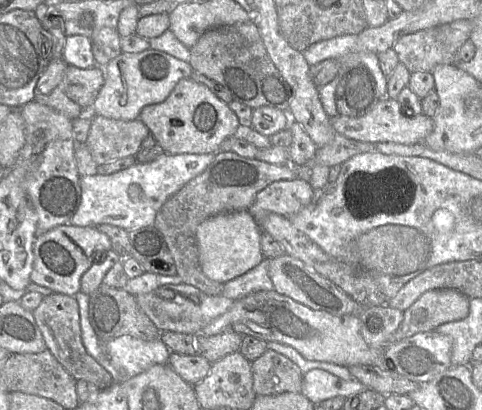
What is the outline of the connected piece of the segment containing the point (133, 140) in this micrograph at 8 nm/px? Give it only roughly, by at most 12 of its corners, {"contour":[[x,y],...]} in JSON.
{"contour":[[91,115],[85,145],[97,165],[135,157],[140,120]]}

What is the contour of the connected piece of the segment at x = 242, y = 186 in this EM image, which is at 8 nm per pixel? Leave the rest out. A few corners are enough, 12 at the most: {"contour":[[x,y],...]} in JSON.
{"contour":[[217,151],[167,199],[153,224],[182,282],[206,295],[223,284],[201,270],[197,227],[249,211],[259,191],[293,180],[291,164]]}

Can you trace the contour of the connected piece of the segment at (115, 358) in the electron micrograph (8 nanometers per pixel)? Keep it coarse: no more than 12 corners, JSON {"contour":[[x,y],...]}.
{"contour":[[89,295],[74,297],[83,345],[121,383],[171,351],[160,338],[123,335],[103,343],[88,318]]}

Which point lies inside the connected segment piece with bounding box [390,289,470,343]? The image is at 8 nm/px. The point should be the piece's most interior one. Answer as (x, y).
(433, 308)

